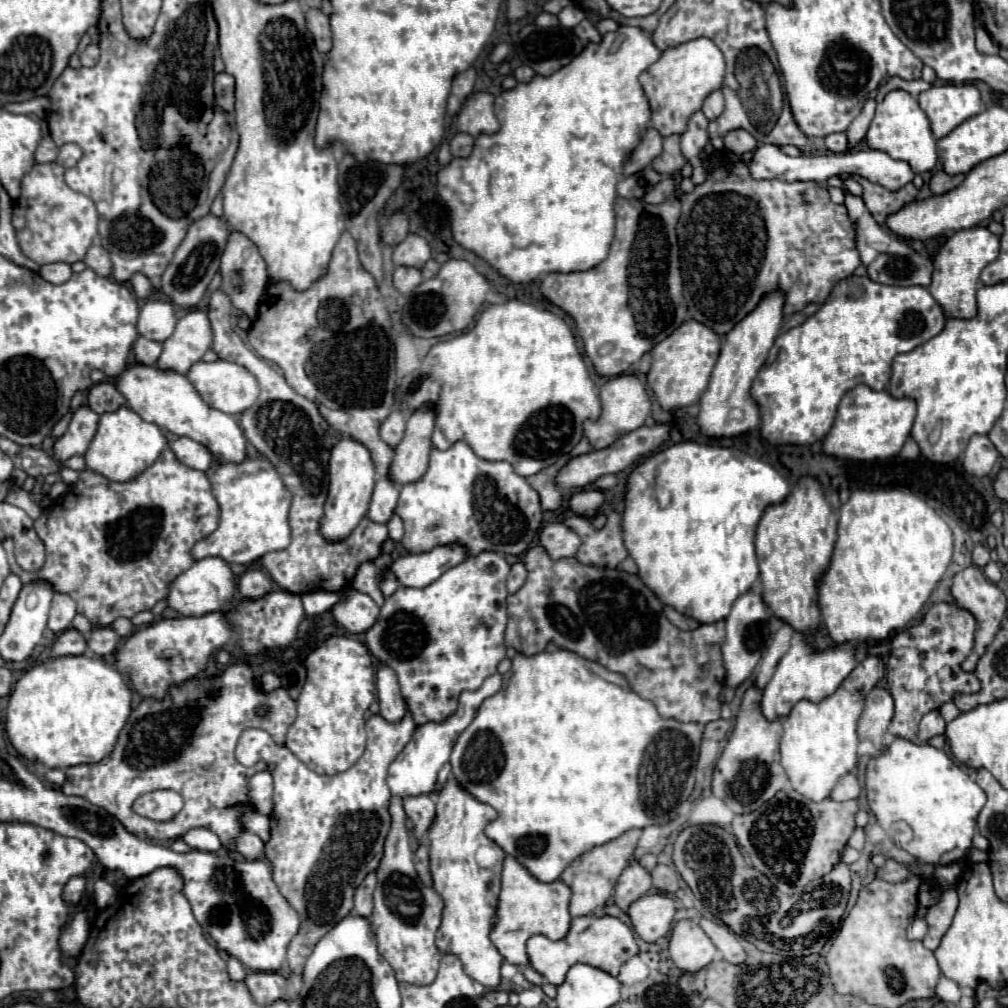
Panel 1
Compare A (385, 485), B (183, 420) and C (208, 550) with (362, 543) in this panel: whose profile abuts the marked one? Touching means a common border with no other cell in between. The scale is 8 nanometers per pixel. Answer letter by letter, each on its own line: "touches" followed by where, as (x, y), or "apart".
A: touches (375, 522)
B: touches (243, 433)
C: touches (288, 509)

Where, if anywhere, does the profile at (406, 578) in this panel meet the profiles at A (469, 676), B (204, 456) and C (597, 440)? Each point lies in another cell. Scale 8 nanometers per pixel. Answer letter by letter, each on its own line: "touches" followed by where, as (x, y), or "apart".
A: touches (436, 579)
B: apart
C: apart

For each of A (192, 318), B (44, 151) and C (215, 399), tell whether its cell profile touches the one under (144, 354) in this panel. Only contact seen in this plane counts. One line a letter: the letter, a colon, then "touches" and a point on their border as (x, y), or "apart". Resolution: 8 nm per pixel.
A: touches (159, 354)
B: apart
C: apart

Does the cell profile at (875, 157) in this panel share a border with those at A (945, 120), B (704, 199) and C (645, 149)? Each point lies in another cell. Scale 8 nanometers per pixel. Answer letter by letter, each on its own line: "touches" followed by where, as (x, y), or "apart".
A: apart
B: touches (780, 179)
C: apart

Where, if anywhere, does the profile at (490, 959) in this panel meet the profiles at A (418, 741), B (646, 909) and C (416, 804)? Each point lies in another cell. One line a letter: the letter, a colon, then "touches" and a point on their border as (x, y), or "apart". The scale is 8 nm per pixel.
A: touches (440, 790)
B: apart
C: touches (434, 819)

